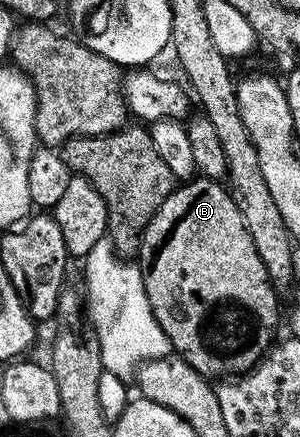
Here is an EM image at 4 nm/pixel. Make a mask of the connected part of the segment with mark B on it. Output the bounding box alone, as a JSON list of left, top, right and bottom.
[139,177,283,381]

